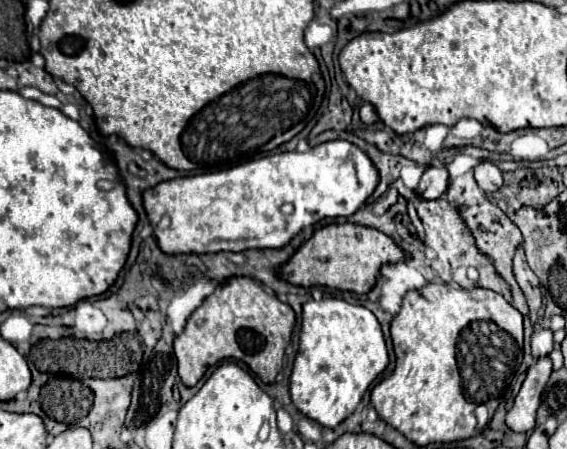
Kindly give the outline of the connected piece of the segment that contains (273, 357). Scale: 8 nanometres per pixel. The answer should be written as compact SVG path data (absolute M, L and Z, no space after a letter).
M230 278L228 282L216 286L214 294L210 294L202 302L202 306L190 314L184 332L174 338L174 356L178 360L178 376L184 382L184 386L194 386L210 366L218 364L224 358L236 358L236 360L242 360L244 364L248 364L250 370L264 384L272 384L276 374L282 368L284 352L286 352L286 346L292 336L292 326L294 326L294 312L288 304L284 304L276 296L268 294L252 278Z

